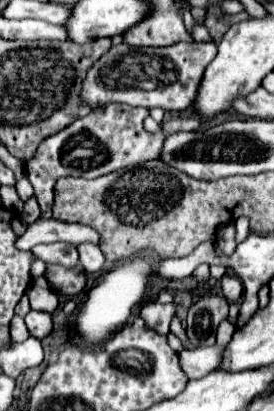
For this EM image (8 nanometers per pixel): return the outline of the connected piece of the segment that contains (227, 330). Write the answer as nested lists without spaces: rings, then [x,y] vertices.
[[[225,319],[217,329],[217,345],[227,345],[227,341],[231,341],[233,333],[235,333],[233,323],[229,323],[229,319]]]

